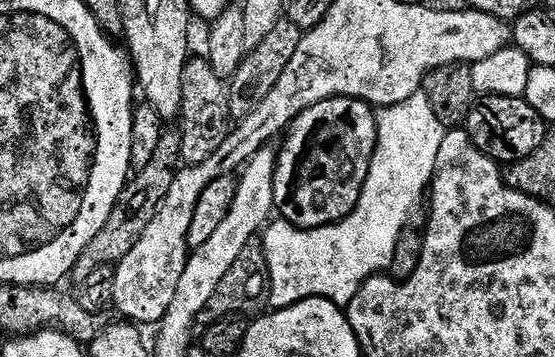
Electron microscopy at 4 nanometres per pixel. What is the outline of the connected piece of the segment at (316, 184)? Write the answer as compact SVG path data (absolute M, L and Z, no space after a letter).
M326 99L325 102L313 105L309 109L305 109L301 112L286 132L285 138L287 138L287 140L283 143L283 151L281 147L275 160L275 178L271 182L269 199L273 204L274 210L275 207L279 210L278 218L282 220L282 222L291 224L291 226L296 229L326 229L330 227L332 223L337 223L340 219L345 218L351 210L354 209L355 202L359 199L359 189L361 186L359 178L361 171L360 168L359 171L355 168L355 162L359 159L359 139L355 136L355 119L351 116L351 111L347 107L350 106L346 99Z

